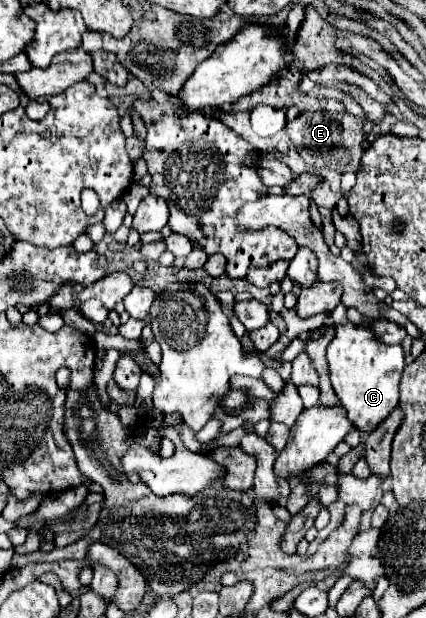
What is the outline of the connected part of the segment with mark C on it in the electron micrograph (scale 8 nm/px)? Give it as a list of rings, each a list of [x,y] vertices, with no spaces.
[[[338,322],[334,340],[328,346],[328,366],[330,366],[330,380],[332,380],[334,392],[336,392],[338,400],[342,402],[342,406],[346,408],[348,418],[354,422],[354,426],[362,434],[370,434],[398,404],[398,382],[400,382],[402,368],[404,368],[402,346],[400,344],[390,346],[390,344],[380,342],[380,338],[376,338],[376,332],[370,326]]]

